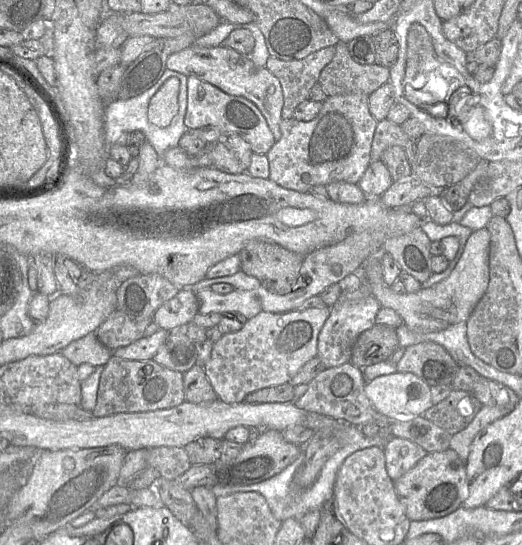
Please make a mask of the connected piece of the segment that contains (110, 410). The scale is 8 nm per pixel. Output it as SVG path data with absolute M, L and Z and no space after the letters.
M113 355L101 368L97 403L92 413L95 417L105 417L177 406L185 401L183 374L161 366L153 359L131 361Z

